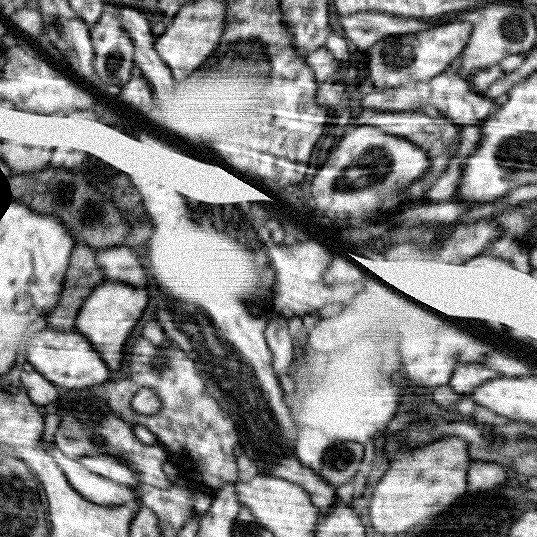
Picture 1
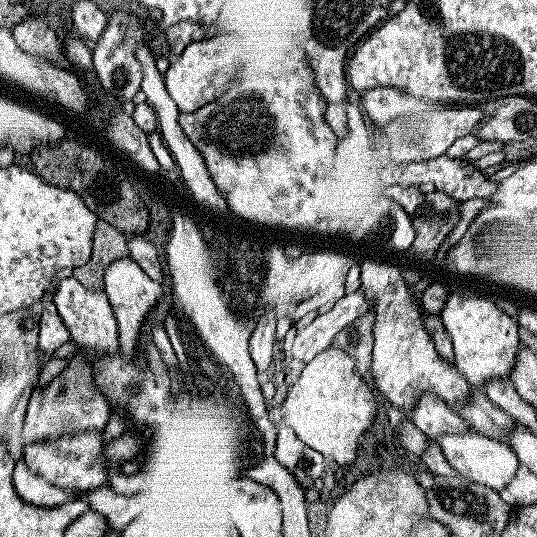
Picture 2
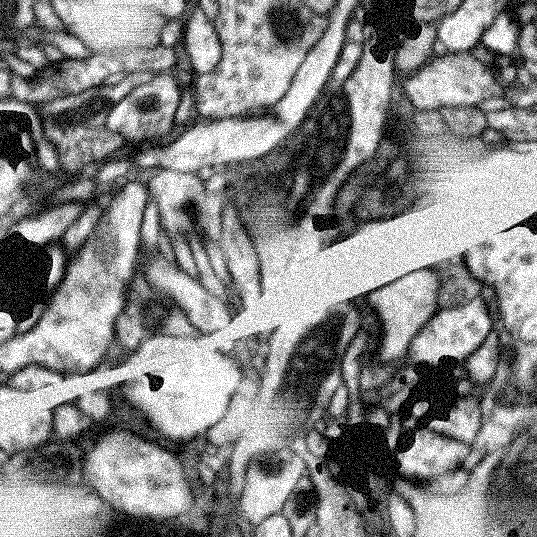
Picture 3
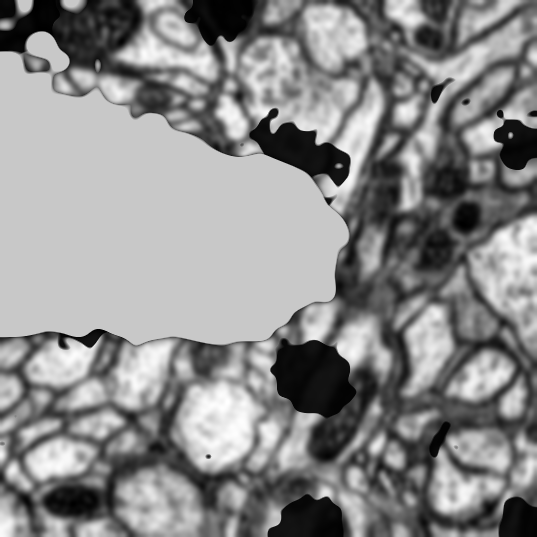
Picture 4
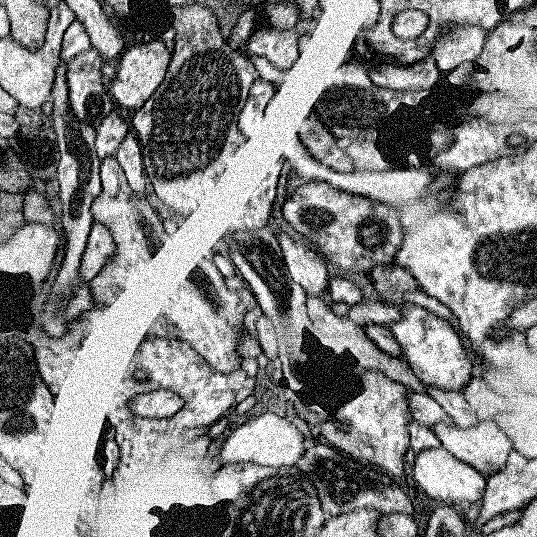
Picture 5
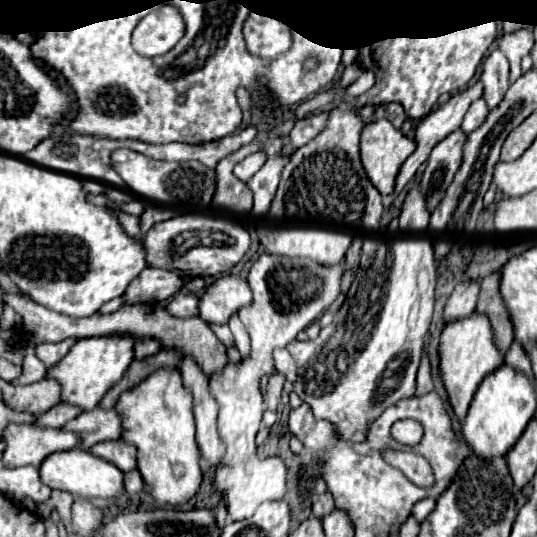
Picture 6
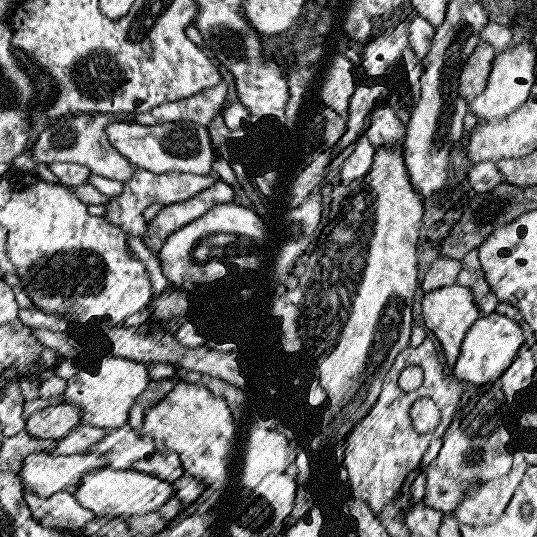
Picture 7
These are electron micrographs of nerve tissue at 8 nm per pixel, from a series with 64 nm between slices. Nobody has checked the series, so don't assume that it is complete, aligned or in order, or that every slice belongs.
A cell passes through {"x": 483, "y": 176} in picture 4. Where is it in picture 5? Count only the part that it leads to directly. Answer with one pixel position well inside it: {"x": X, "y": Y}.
{"x": 6, "y": 127}

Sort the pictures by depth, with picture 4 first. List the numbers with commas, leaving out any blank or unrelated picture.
4, 3, 2, 1, 7, 6, 5

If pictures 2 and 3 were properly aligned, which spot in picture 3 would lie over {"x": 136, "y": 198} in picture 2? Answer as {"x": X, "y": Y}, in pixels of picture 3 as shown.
{"x": 390, "y": 179}

